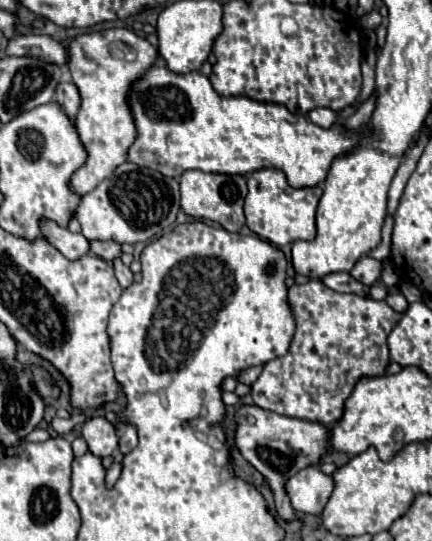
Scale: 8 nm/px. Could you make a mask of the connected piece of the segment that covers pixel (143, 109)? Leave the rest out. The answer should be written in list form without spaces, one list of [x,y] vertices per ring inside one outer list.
[[[163,64],[153,66],[153,70],[149,70],[145,78],[141,78],[133,86],[129,102],[139,132],[137,142],[133,142],[133,146],[129,148],[129,160],[137,166],[143,166],[145,162],[147,168],[159,170],[161,174],[171,178],[179,178],[187,170],[247,176],[255,170],[277,168],[285,172],[287,182],[293,188],[313,188],[323,184],[335,158],[353,152],[359,146],[361,138],[373,134],[373,126],[361,126],[359,130],[353,130],[341,122],[335,122],[331,128],[321,128],[307,116],[293,114],[281,104],[265,104],[247,96],[225,98],[213,90],[209,78],[201,72],[175,74]]]

